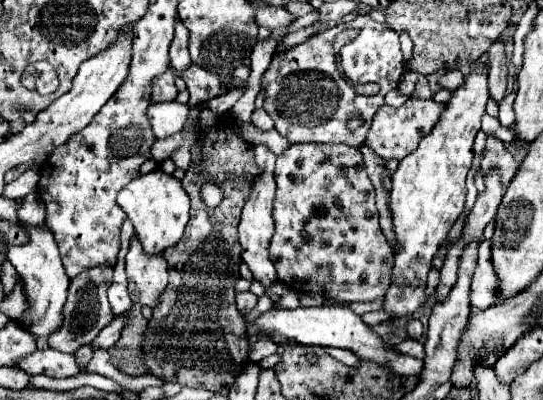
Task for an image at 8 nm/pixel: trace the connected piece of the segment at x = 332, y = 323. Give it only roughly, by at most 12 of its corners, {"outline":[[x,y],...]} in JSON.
{"outline":[[347,305],[269,309],[247,337],[279,333],[305,345],[343,347],[419,375],[423,361],[397,355]]}

